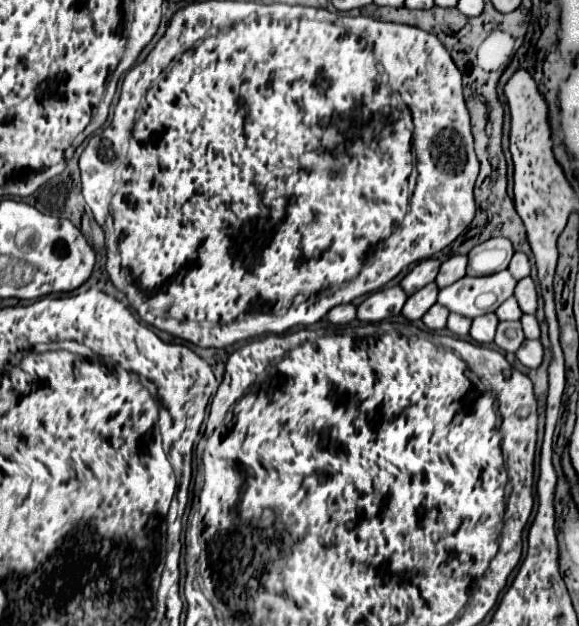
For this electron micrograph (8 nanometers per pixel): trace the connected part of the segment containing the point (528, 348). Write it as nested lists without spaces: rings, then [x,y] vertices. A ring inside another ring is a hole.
[[[525,340],[525,344],[521,344],[521,348],[515,352],[515,358],[527,368],[537,368],[543,358],[541,342],[539,340]]]

